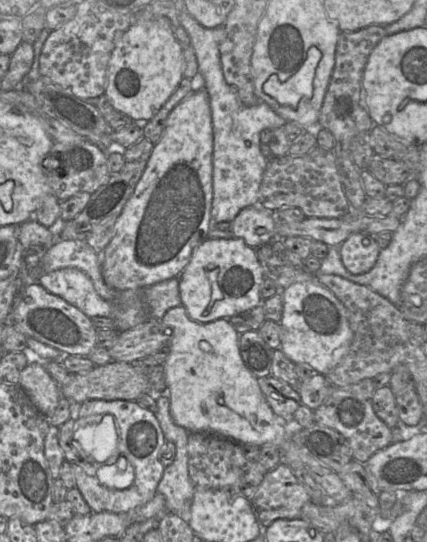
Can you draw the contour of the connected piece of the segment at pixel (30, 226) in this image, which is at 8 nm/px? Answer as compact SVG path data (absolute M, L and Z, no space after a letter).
M34 218L23 222L17 227L18 241L24 248L34 245L42 245L49 248L52 245L65 240L85 240L86 232L79 233L73 226L66 226L65 222L58 220L51 227L47 228Z

